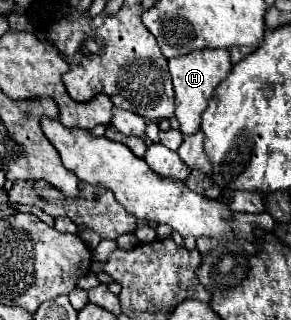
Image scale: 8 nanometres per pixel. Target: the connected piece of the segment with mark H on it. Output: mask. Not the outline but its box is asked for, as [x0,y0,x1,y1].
[170,49,232,135]

